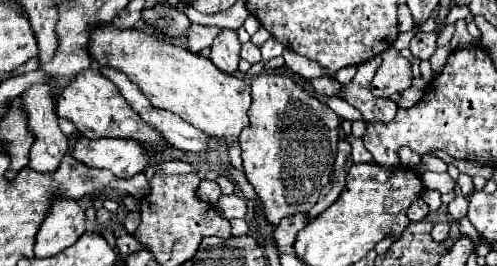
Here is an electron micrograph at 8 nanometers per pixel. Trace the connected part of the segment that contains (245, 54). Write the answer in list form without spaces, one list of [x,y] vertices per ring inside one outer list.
[[[247,41],[247,43],[243,43],[243,47],[241,47],[241,57],[247,59],[249,63],[259,63],[259,61],[261,61],[261,51],[259,51],[257,45],[253,45],[251,41]]]

